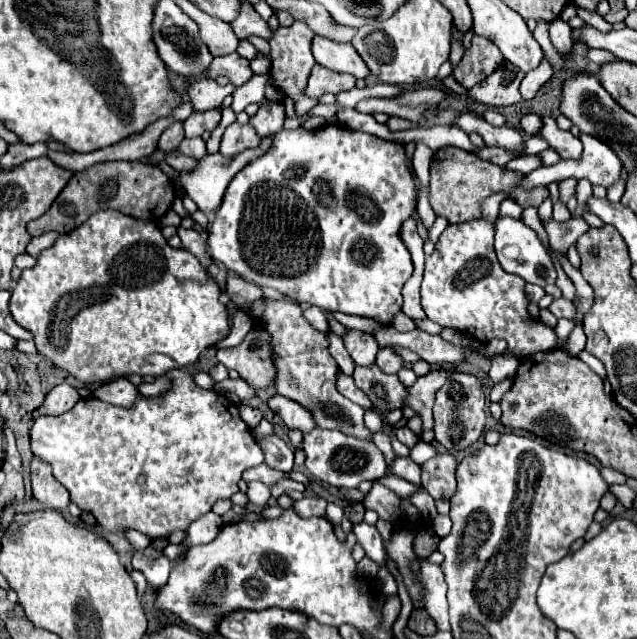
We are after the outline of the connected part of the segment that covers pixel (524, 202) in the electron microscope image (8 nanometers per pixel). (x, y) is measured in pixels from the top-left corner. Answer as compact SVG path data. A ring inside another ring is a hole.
M441 147L433 153L431 169L429 169L429 203L437 217L445 217L449 225L463 223L471 219L481 217L481 199L495 195L495 193L507 193L513 201L517 201L523 209L527 207L539 207L547 197L547 187L535 187L533 191L525 191L519 181L525 177L519 171L511 171L507 167L497 167L493 163L485 163L485 159L477 159L473 153L467 153L457 147Z

